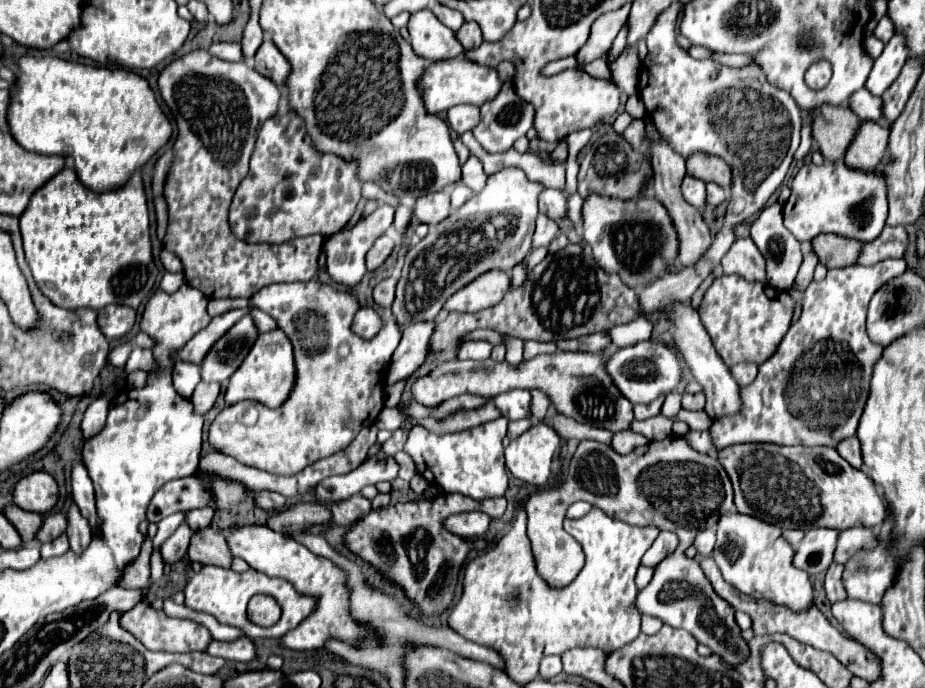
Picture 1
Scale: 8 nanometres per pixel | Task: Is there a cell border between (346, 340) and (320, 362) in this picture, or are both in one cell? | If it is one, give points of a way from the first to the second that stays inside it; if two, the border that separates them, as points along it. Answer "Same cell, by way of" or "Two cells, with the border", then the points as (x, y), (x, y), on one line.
Same cell, by way of (336, 341)

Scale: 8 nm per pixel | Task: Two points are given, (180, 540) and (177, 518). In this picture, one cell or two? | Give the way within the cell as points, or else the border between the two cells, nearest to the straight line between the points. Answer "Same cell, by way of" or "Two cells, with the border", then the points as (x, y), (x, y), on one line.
Two cells, with the border (160, 548), (164, 541), (185, 522)

